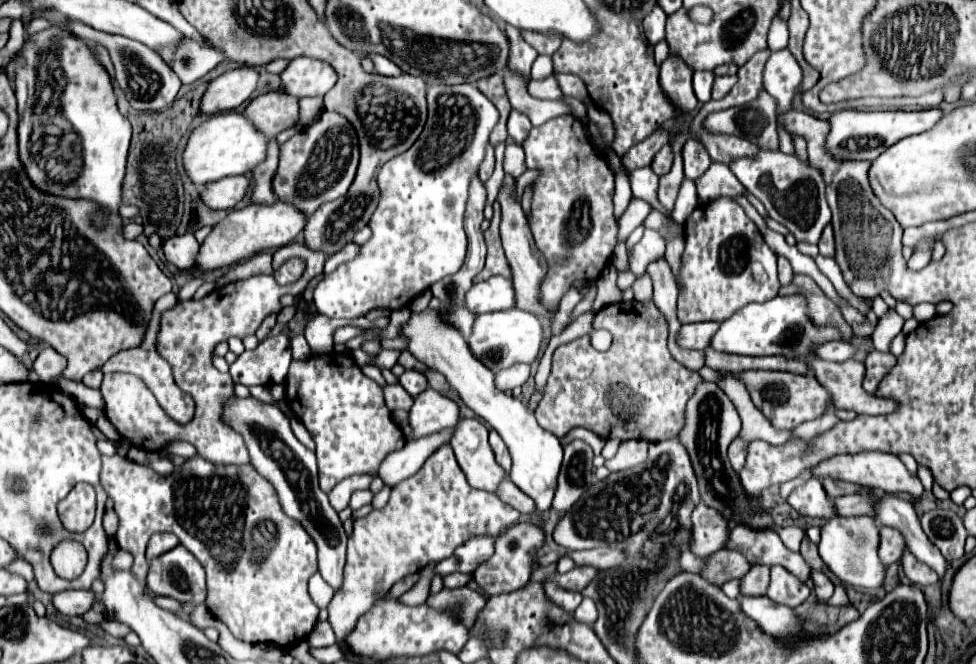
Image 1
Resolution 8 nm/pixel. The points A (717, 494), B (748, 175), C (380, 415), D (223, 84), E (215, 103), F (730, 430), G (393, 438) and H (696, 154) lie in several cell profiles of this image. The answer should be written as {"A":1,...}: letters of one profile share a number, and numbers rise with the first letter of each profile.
{"A":1,"B":2,"C":3,"D":4,"E":4,"F":1,"G":3,"H":5}

